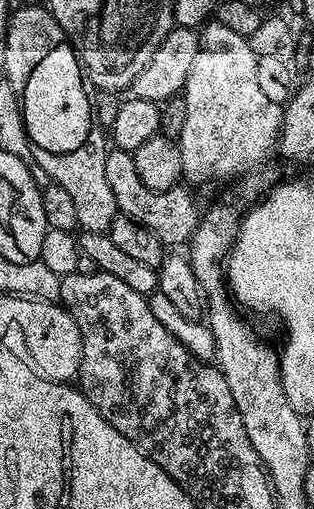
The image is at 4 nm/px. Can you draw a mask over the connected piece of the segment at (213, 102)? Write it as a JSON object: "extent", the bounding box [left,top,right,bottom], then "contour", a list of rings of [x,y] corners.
{"extent":[178,21,284,187],"contour":[[[217,21],[205,22],[199,36],[198,57],[194,57],[190,77],[186,77],[186,85],[182,92],[184,124],[180,127],[178,142],[182,153],[184,179],[208,183],[211,179],[248,178],[252,179],[256,187],[262,186],[263,183],[271,184],[277,176],[275,177],[276,171],[268,162],[271,161],[272,155],[274,159],[278,151],[284,112],[281,104],[265,97],[258,85],[258,56],[253,53],[247,38],[239,36],[234,30]]]}

